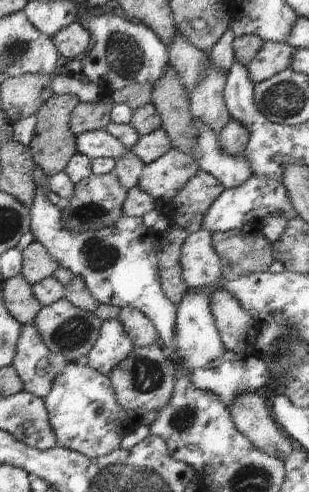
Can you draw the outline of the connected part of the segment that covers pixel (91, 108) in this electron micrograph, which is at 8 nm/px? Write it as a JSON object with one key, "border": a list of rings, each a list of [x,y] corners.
{"border":[[[78,103],[72,111],[69,120],[70,130],[77,137],[79,134],[105,129],[111,120],[110,103]]]}

